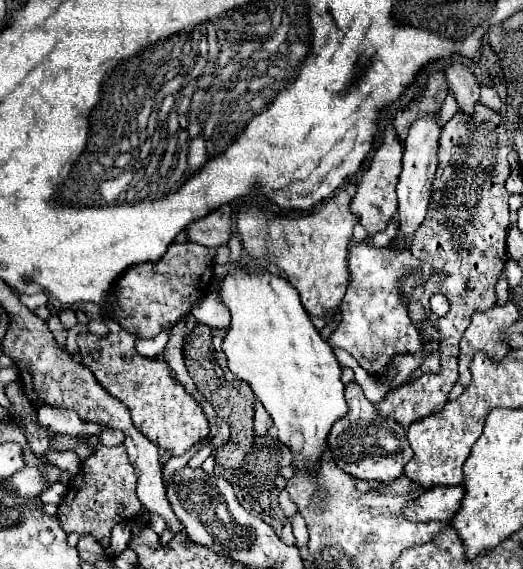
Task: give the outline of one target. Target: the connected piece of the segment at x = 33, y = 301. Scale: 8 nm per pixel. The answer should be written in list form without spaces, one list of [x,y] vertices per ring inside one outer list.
[[[38,293],[38,295],[20,295],[20,301],[30,309],[30,311],[34,311],[36,307],[40,307],[40,305],[46,305],[46,301],[48,301],[48,297],[44,295],[44,293]]]

